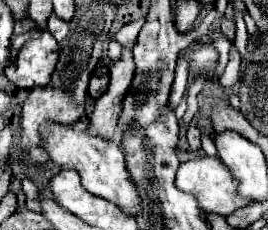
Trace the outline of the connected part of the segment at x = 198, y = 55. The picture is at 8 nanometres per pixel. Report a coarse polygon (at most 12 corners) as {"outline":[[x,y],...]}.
{"outline":[[202,44],[192,54],[190,76],[210,72],[218,60],[212,44]]}

